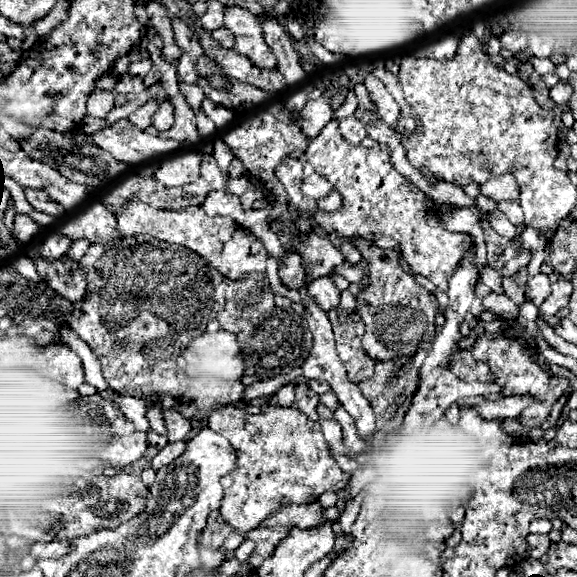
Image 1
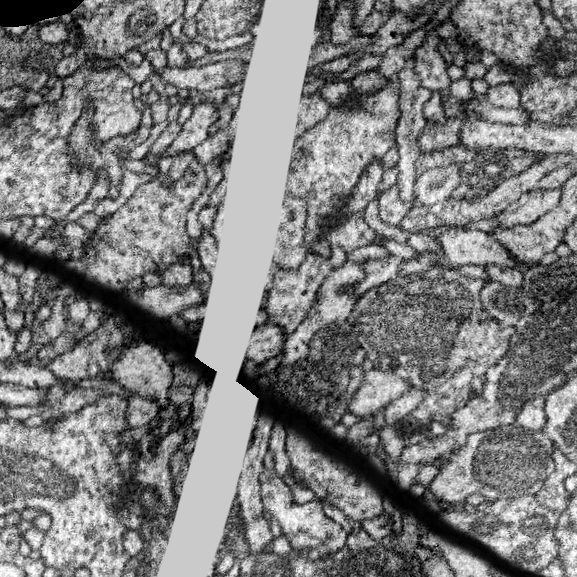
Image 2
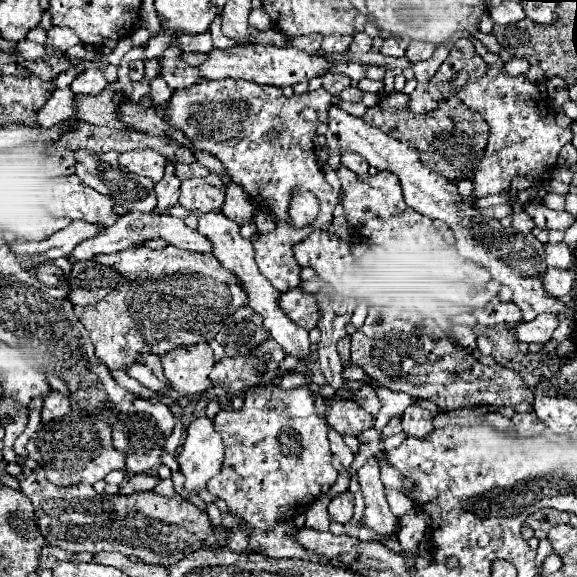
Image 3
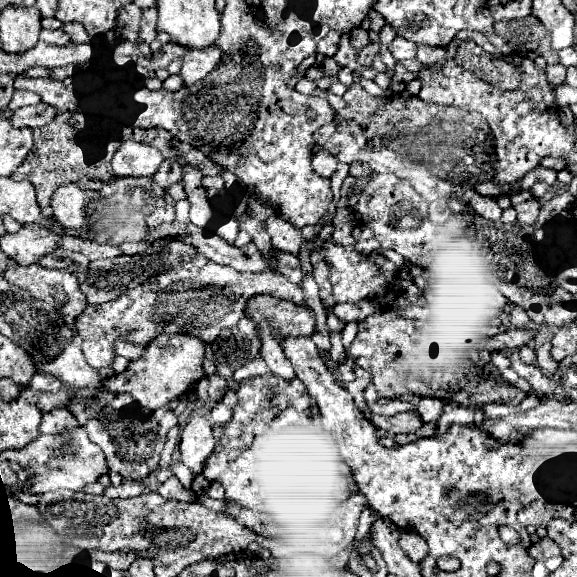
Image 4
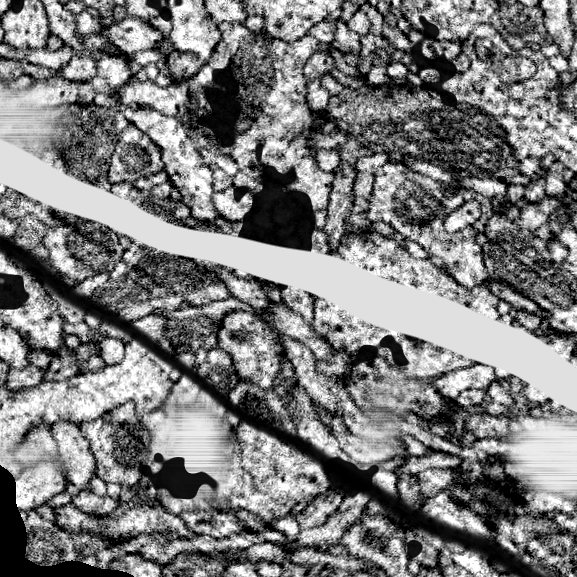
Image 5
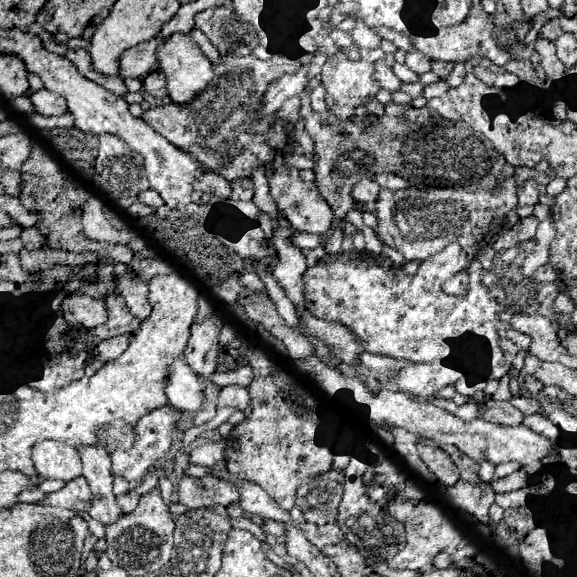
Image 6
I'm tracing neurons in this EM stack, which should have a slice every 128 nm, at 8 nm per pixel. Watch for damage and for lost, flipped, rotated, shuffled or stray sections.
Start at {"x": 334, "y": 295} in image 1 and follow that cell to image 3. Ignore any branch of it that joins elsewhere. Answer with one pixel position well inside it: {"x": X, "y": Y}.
{"x": 304, "y": 309}

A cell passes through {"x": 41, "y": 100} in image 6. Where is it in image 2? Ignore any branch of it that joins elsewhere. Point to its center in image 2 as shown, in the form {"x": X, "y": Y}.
{"x": 504, "y": 95}

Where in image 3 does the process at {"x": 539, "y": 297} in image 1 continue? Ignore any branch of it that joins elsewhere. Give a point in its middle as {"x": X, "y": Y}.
{"x": 558, "y": 282}

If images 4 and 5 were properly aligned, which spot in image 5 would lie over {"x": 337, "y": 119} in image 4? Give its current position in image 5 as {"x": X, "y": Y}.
{"x": 342, "y": 108}

